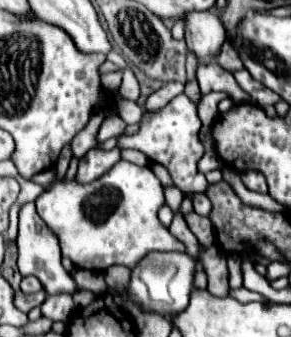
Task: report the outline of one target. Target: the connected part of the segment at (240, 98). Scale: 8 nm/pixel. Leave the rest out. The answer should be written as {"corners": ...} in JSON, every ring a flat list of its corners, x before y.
{"corners":[[219,64,199,66,199,70,197,70,197,82,199,82,201,94,225,90,225,92,229,92,229,96,235,102,249,102,249,96,239,88,239,84,235,82,233,74,225,72]]}

